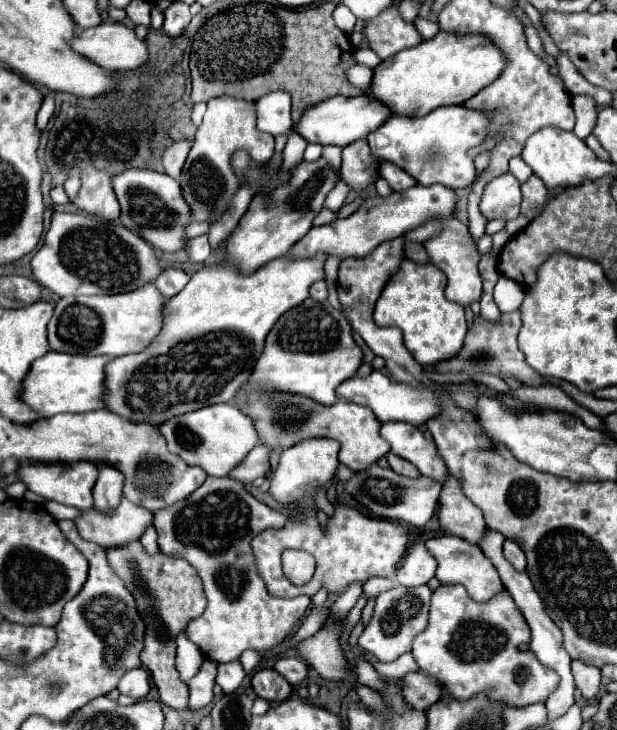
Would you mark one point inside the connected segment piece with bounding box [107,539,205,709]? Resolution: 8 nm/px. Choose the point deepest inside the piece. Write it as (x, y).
(168, 592)

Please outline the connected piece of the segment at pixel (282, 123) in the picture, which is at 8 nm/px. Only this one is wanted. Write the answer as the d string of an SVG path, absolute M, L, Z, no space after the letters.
M275 91L275 93L263 95L255 103L255 111L257 111L257 129L259 131L265 131L265 133L277 137L277 135L283 135L293 129L289 93Z

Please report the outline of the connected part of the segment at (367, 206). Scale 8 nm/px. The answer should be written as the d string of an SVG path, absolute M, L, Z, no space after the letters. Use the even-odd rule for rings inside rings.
M415 185L413 189L407 189L405 193L391 193L389 197L365 199L351 217L337 219L323 227L311 227L309 233L291 247L289 255L291 257L313 257L313 253L323 251L325 255L363 257L371 249L375 249L379 243L397 239L433 217L447 219L449 215L453 215L455 205L457 205L455 191L443 185L429 185L429 187Z

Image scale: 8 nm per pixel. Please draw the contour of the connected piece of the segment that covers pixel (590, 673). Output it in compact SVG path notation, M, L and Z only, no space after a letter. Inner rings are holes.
M573 661L573 677L575 677L575 687L581 691L583 699L595 699L599 693L599 683L601 683L601 671L599 667L585 665L583 661Z

